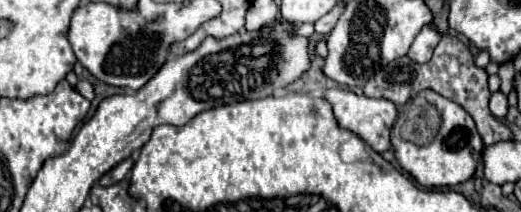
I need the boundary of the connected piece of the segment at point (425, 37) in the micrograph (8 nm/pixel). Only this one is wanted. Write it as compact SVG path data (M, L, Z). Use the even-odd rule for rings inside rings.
M427 23L427 25L419 31L419 35L415 37L415 41L413 41L413 45L411 45L411 49L409 49L407 55L409 55L415 63L427 63L427 61L431 59L431 55L433 55L433 49L435 49L437 43L439 43L439 39L441 39L441 33L437 31L435 23Z

